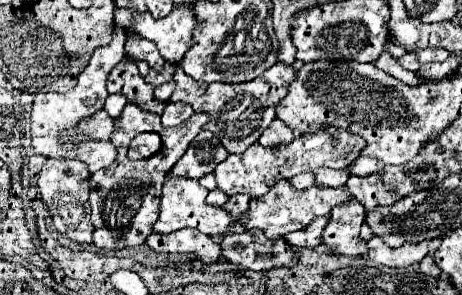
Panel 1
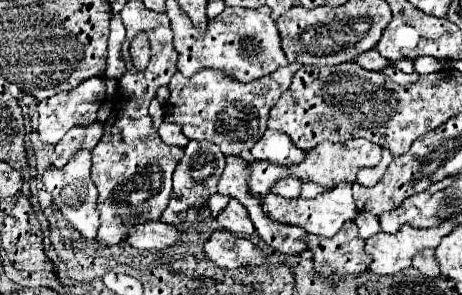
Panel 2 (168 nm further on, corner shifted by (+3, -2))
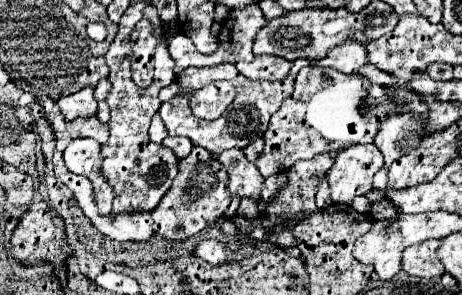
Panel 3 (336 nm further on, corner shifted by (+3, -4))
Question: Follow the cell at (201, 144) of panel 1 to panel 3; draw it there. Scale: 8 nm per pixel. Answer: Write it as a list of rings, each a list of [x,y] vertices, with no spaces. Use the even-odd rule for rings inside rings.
[[[194,146],[192,152],[178,162],[178,170],[180,172],[174,178],[170,190],[152,212],[154,232],[168,240],[184,240],[212,226],[218,218],[224,216],[224,210],[232,200],[230,192],[226,190],[226,170],[206,148]]]

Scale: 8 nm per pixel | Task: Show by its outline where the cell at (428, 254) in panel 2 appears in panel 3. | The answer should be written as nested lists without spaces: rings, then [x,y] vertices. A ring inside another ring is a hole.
[[[426,240],[422,244],[410,246],[404,250],[402,256],[402,270],[412,276],[420,278],[436,278],[444,274],[444,266],[436,256],[436,248],[440,246],[438,240]]]

